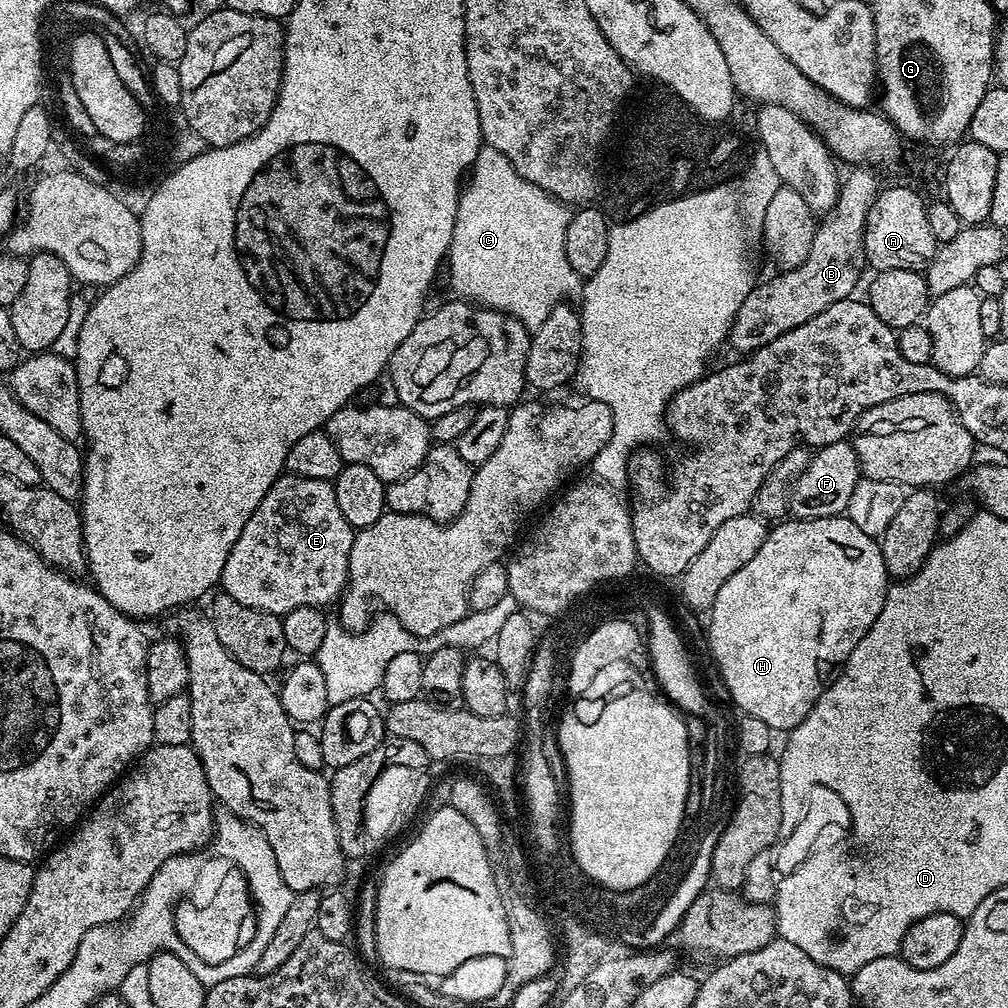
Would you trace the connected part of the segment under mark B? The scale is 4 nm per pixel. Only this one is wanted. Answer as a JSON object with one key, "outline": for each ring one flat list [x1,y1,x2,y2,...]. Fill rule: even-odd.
{"outline":[[856,166,851,169,849,176,843,177,840,194,831,212,827,213,819,221,816,233,814,234,814,246,810,246,810,254,806,254,806,262,802,266,785,271,783,274,776,274,773,280,765,284,757,283,748,297,738,306,738,314,732,323,732,329,728,332,727,343,732,344,736,354,747,354,774,342,782,334,802,326,814,314,822,314,826,306,834,306,834,302,842,302,853,295,852,292,860,284,860,275,866,272,866,261,864,258,864,219,870,210,872,201,876,199,876,193,880,191,881,181,876,181,876,176,871,167]]}

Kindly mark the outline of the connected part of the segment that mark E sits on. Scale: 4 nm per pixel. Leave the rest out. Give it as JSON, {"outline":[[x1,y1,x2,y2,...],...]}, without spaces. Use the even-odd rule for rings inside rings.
{"outline":[[282,474,274,486,266,490,262,502,258,502,258,510,250,514,250,522,242,526,242,534,238,534,238,542,234,542,230,558,226,558,219,587,230,594,230,598,242,602,242,606,257,608,281,618,290,610,298,610,298,606,328,606,347,585,350,546,355,537,356,532,350,522,346,522,346,518,342,518,342,510,338,510,338,498,334,498,329,481]]}

